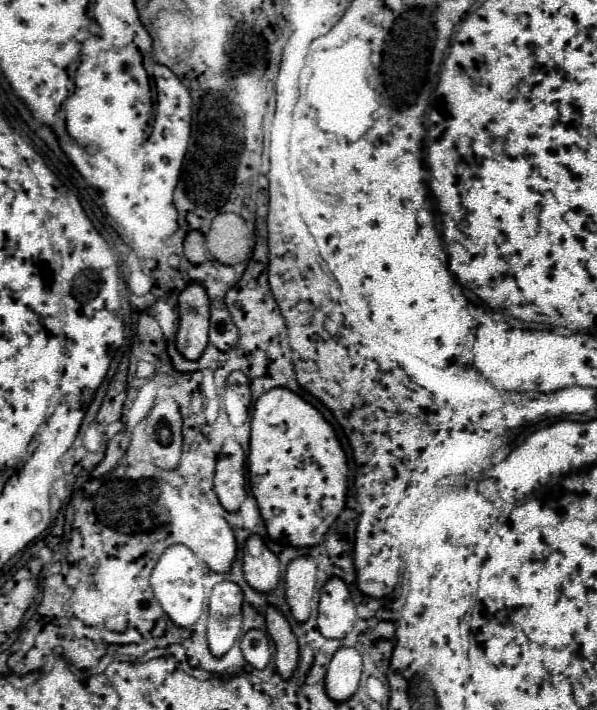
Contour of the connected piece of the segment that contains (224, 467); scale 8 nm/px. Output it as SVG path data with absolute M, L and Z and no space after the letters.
M238 451L234 455L220 455L216 461L214 489L226 511L238 511L246 499L244 485L244 451Z

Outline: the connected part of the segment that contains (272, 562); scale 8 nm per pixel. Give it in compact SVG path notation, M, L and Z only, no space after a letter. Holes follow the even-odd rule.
M260 535L248 537L244 543L244 577L250 587L260 593L272 591L280 581L278 557L264 545ZM258 553L258 555L252 555Z

